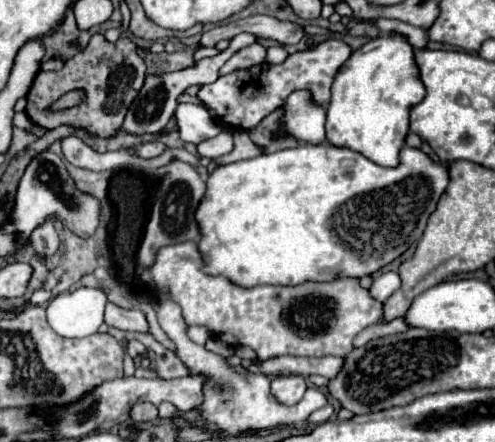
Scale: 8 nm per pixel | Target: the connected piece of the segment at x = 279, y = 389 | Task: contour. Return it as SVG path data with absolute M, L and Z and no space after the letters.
M276 375L272 377L270 391L280 403L296 405L306 391L306 381L300 375Z

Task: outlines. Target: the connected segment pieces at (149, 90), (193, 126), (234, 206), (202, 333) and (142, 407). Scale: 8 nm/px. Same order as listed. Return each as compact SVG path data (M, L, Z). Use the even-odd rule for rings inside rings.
M240 33L236 39L232 39L230 47L226 51L222 51L220 55L212 57L212 59L200 59L196 61L192 67L184 69L184 71L176 71L176 73L166 73L166 75L148 75L146 77L146 83L142 87L142 91L138 93L138 97L134 99L134 103L130 105L128 109L128 115L124 119L124 125L122 129L128 131L128 133L154 133L154 131L160 131L166 127L166 123L170 121L170 117L174 115L174 105L176 105L176 97L180 93L186 91L188 85L206 85L206 83L214 83L218 79L218 71L220 71L220 65L226 63L238 49L244 49L248 45L252 45L256 41L254 35L250 33ZM204 61L206 61L206 67L204 67Z
M180 103L176 109L176 119L180 137L196 145L216 137L222 131L222 125L214 119L214 113L194 103Z
M330 143L300 145L216 167L206 181L208 189L196 211L202 231L198 247L206 261L206 273L224 275L242 287L298 285L348 275L372 275L398 259L422 237L426 221L436 207L434 203L446 191L448 181L448 165L434 163L422 149L408 145L400 149L400 163L392 169L372 163L352 149Z
M190 326L187 334L192 341L200 345L205 345L206 341L210 337L210 332L205 327L201 326Z
M136 403L130 411L130 419L134 423L146 423L158 417L158 409L152 403Z

